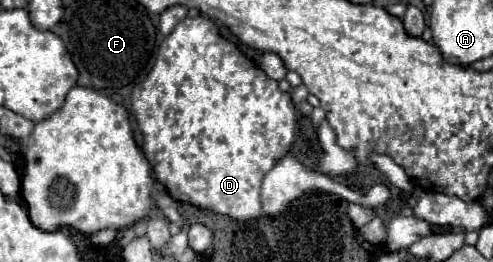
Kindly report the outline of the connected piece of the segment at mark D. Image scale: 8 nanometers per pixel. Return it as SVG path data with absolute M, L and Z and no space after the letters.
M196 16L196 18L184 18L176 28L174 32L160 44L160 50L158 50L158 58L156 58L156 64L152 68L152 72L148 74L148 78L138 84L134 90L132 90L132 96L130 96L130 102L132 102L132 114L138 122L138 128L144 136L144 152L150 160L150 164L154 166L154 172L156 172L156 178L160 184L164 184L164 188L168 190L168 194L172 198L176 198L178 202L186 202L186 204L194 204L198 208L206 208L210 212L216 212L216 214L224 214L224 216L230 216L238 222L244 222L244 220L254 220L262 214L262 204L260 204L260 186L262 186L262 178L266 176L266 172L272 168L272 164L276 164L276 160L280 156L284 156L284 152L288 152L290 144L294 142L292 140L292 122L294 122L294 128L296 128L296 114L294 114L294 104L290 100L290 94L284 94L280 92L278 88L278 82L274 80L268 80L268 76L264 76L264 72L260 68L256 68L232 42L228 42L226 38L222 38L218 34L218 28L216 24L206 18L206 16Z

